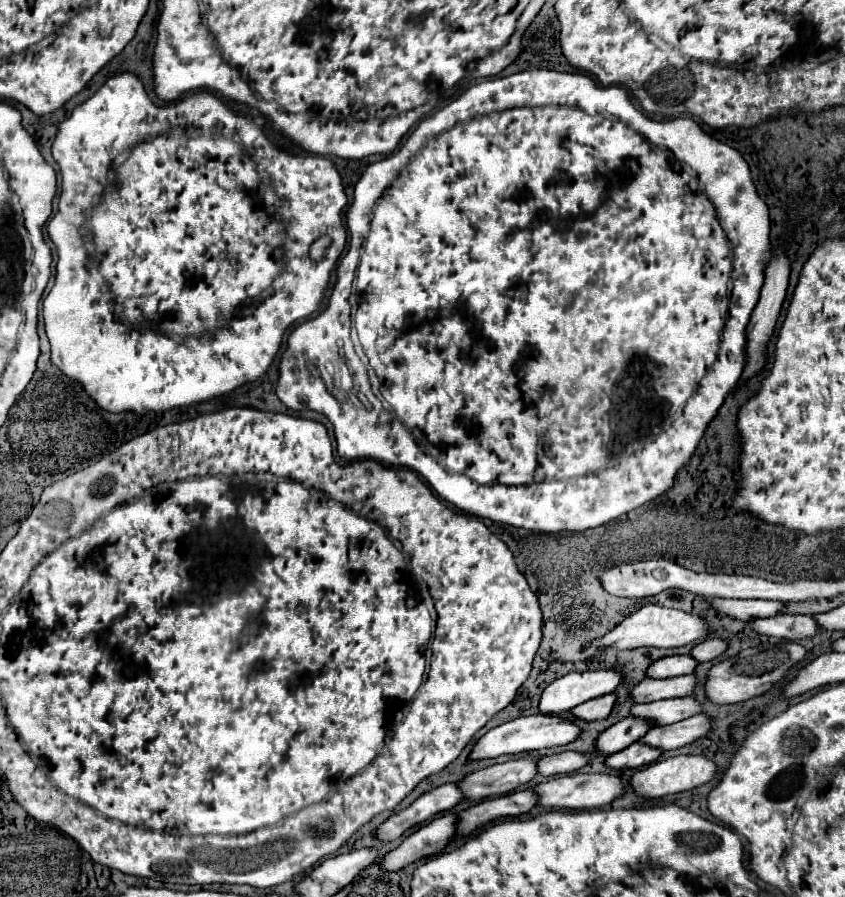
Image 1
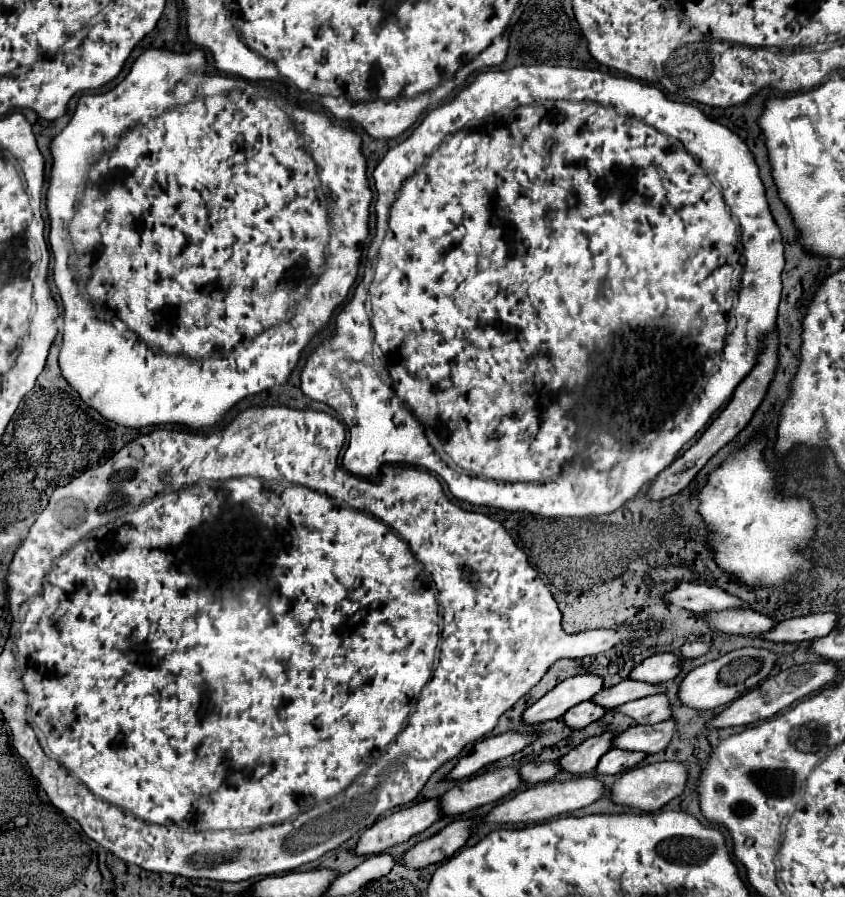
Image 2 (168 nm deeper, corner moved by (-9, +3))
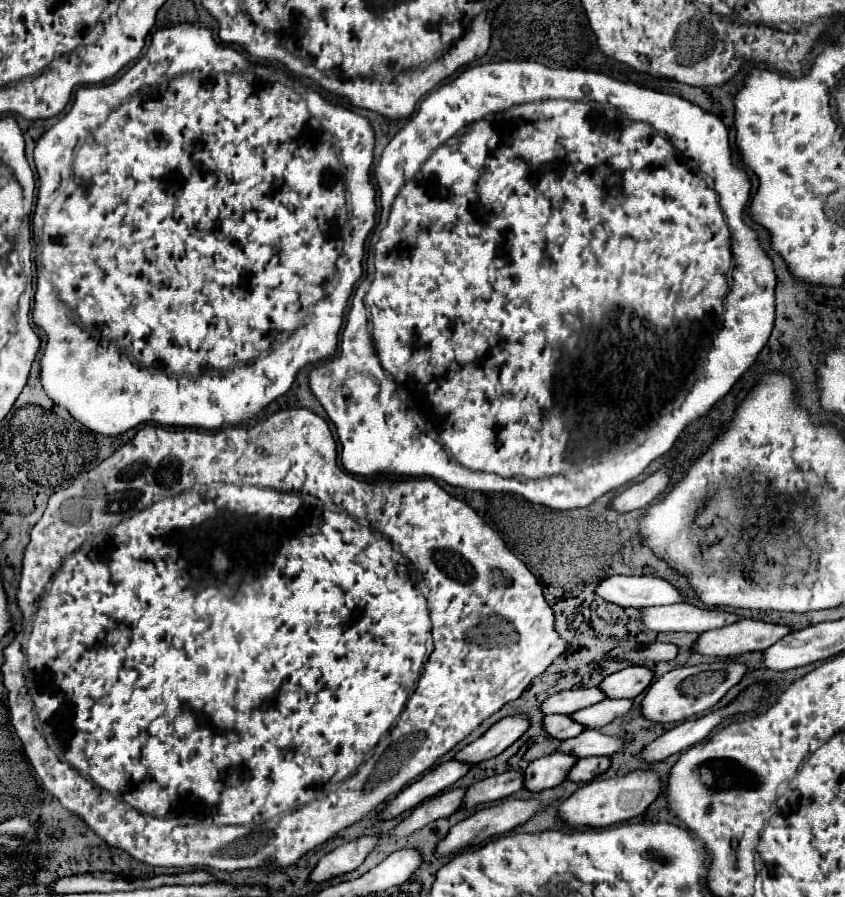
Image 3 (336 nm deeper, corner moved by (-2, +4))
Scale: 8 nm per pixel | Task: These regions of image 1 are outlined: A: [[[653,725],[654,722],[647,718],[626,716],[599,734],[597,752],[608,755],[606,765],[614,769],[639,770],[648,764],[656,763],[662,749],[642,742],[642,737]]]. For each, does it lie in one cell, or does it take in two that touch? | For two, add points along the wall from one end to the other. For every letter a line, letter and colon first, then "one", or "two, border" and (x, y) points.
A: two, border (641, 741), (634, 741), (630, 745), (608, 755)

